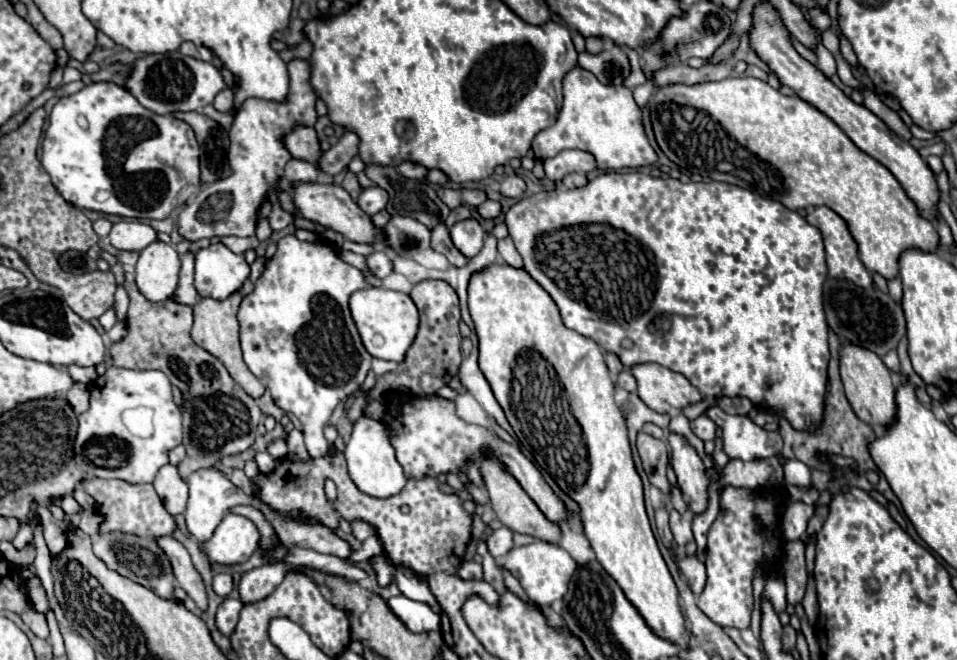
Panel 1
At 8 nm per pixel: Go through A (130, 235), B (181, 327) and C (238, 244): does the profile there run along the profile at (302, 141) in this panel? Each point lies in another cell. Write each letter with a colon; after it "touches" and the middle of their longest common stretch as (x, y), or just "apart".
A: apart
B: apart
C: apart

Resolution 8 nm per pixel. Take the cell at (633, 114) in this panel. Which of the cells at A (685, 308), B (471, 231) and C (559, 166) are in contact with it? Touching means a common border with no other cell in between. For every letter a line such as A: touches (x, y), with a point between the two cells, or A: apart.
A: touches (618, 170)
B: apart
C: touches (577, 149)

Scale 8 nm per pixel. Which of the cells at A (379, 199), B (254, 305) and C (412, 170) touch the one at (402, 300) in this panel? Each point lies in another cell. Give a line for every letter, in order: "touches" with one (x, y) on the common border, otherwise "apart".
A: apart
B: touches (355, 322)
C: apart

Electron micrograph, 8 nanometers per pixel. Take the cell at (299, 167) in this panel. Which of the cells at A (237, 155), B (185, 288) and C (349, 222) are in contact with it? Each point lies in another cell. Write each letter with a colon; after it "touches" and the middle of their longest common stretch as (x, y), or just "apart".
A: touches (285, 166)
B: apart
C: touches (304, 182)

